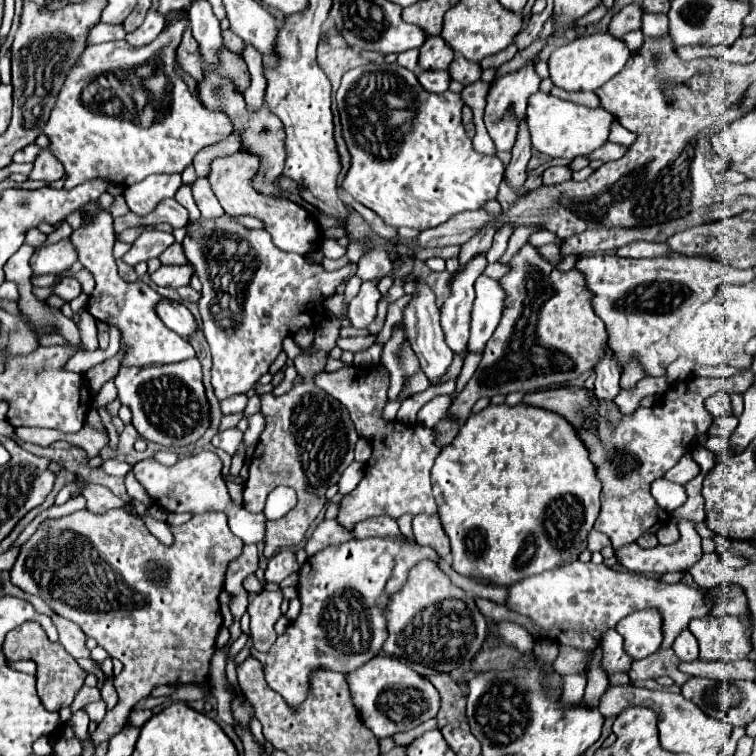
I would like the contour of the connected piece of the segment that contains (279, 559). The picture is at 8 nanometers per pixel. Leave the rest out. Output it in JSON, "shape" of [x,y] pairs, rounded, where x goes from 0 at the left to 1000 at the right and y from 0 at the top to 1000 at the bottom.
{"shape":[[[370,728],[365,735],[357,738],[354,751],[352,751],[352,767],[354,770],[373,770],[378,762],[392,757],[397,749],[389,743],[389,730],[386,728]]]}

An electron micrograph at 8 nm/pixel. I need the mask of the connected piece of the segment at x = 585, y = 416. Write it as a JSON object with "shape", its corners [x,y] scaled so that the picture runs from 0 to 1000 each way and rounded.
{"shape":[[[992,489],[968,500],[910,500],[907,505],[894,505],[878,521],[873,537],[844,540],[836,548],[823,548],[812,532],[802,534],[799,529],[791,529],[783,516],[765,511],[712,516],[696,521],[690,532],[741,548],[762,569],[765,579],[778,593],[778,606],[796,638],[796,675],[786,698],[799,704],[812,725],[820,725],[841,717],[857,704],[868,704],[886,688],[886,680],[862,659],[860,640],[868,632],[876,632],[899,603],[910,598],[902,582],[915,582],[921,574],[937,571],[942,550],[931,540],[931,529],[950,517],[981,521],[995,505],[997,497]]]}

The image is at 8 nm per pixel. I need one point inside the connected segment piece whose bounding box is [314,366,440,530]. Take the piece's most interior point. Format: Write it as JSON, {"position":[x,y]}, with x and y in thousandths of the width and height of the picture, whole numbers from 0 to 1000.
{"position":[525,635]}

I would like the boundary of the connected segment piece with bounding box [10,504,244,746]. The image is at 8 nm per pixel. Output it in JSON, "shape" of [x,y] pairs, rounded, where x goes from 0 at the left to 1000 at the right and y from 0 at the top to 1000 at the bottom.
{"shape":[[[175,667],[135,683],[103,675],[74,688],[58,688],[45,709],[29,720],[26,735],[13,757],[16,772],[61,794],[74,812],[101,823],[116,844],[124,844],[130,854],[146,865],[146,870],[156,870],[164,878],[161,889],[151,897],[156,931],[151,939],[143,939],[127,968],[122,968],[127,987],[161,966],[172,937],[193,923],[201,910],[212,905],[241,907],[275,899],[280,857],[294,828],[288,786],[296,775],[302,746],[320,733],[323,720],[304,704],[299,680],[294,677],[254,683],[254,688],[241,696],[225,696],[225,704],[230,720],[220,722],[196,704],[190,685],[177,677]]]}

